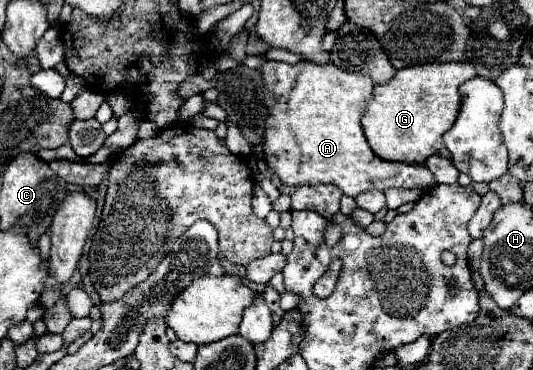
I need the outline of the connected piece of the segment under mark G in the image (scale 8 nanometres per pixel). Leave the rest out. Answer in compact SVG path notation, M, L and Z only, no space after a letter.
M436 62L398 70L388 84L374 86L374 98L362 118L370 148L384 160L424 162L432 154L450 156L444 150L442 136L458 118L462 106L460 84L474 78L470 62Z

